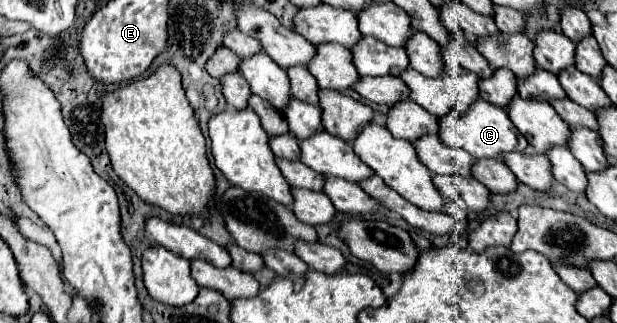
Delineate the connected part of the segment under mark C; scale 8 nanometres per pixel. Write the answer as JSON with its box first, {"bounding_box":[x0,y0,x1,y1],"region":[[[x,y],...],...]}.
{"bounding_box":[439,98,527,158],"region":[[[477,98],[467,112],[449,112],[447,116],[439,118],[439,134],[445,144],[467,150],[473,158],[501,158],[503,152],[523,152],[527,148],[525,136],[517,132],[513,122],[509,120],[503,108],[489,104],[487,100]]]}

